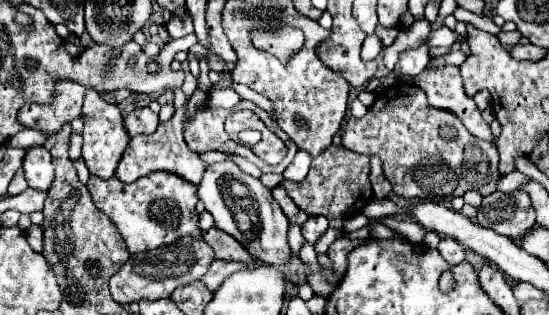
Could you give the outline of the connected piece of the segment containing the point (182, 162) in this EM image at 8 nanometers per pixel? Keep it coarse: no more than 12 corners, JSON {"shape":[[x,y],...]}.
{"shape":[[188,60],[179,106],[167,124],[129,140],[115,176],[133,182],[151,170],[199,184],[207,164],[183,138],[183,112],[197,89]]}

